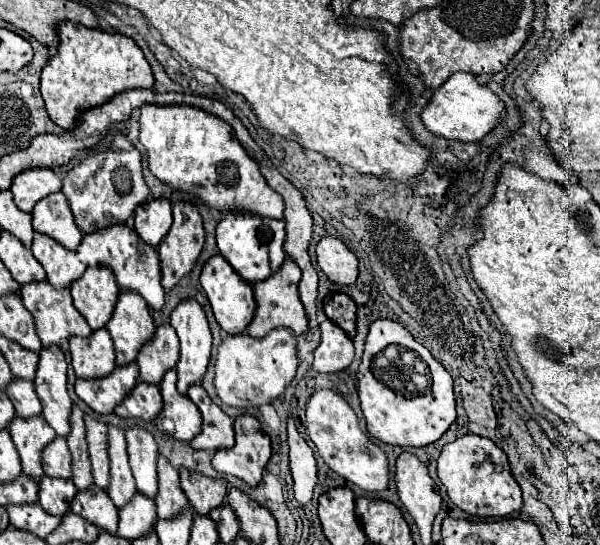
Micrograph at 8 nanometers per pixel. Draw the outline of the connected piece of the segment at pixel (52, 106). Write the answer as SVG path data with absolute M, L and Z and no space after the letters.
M73 21L57 25L57 55L49 57L41 75L41 95L47 113L61 129L73 129L77 115L89 107L103 105L113 95L129 89L153 89L153 71L139 45L121 33L89 29Z

